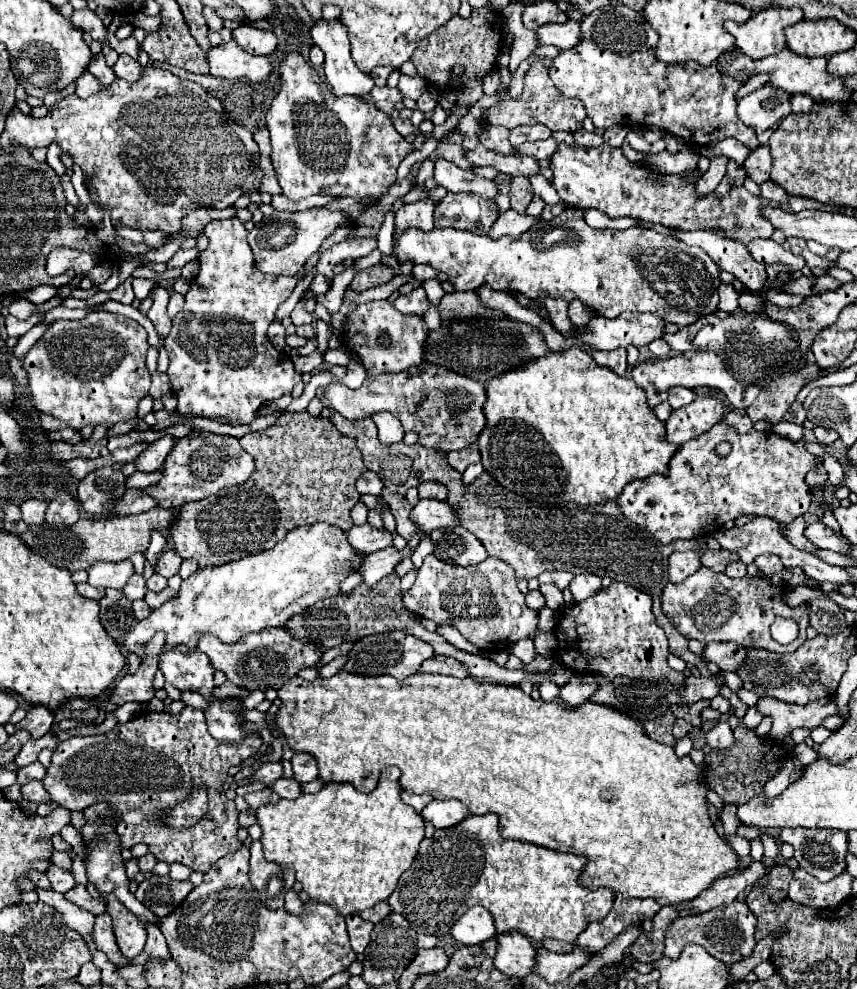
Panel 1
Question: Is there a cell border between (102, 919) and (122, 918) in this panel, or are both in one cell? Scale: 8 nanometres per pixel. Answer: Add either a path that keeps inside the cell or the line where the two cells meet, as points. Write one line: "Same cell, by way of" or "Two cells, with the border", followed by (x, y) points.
Two cells, with the border (106, 911), (107, 914), (112, 918), (113, 932), (119, 950), (121, 951), (121, 954), (123, 954), (124, 959), (127, 959), (131, 962)

